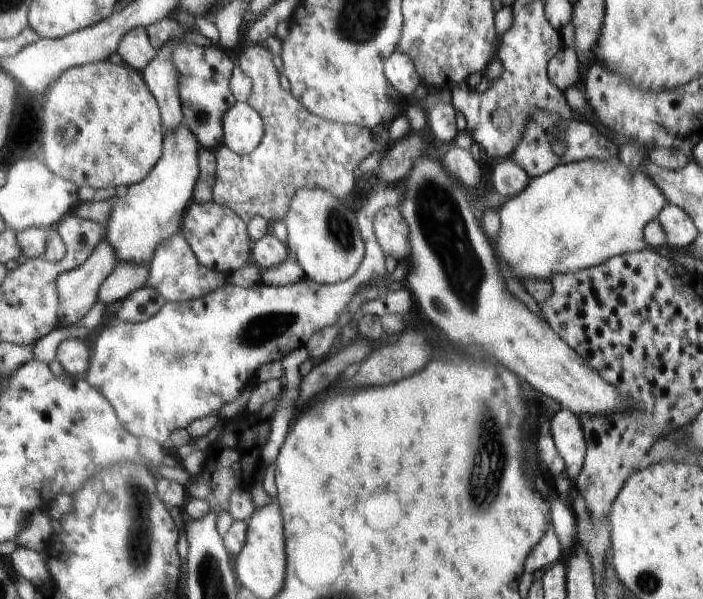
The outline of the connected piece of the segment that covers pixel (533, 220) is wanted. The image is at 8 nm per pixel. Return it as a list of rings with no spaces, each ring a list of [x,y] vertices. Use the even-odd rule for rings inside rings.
[[[614,157],[610,161],[586,159],[584,161],[558,165],[550,173],[531,179],[530,184],[528,184],[522,193],[516,197],[510,197],[504,205],[498,208],[501,225],[495,240],[497,256],[506,262],[512,274],[519,279],[521,284],[523,279],[550,281],[550,279],[557,275],[571,275],[582,269],[590,269],[598,265],[603,265],[612,257],[619,257],[626,253],[638,252],[639,250],[650,248],[644,238],[643,230],[651,221],[658,218],[660,212],[666,208],[667,204],[667,198],[664,198],[663,192],[651,181],[651,178],[641,166],[635,172],[631,173],[618,157]]]

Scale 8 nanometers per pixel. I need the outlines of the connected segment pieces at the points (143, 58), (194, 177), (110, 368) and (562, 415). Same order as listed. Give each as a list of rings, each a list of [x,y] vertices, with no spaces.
[[[134,27],[119,44],[118,52],[125,64],[134,67],[141,73],[158,57],[160,51],[151,41],[147,27]]]
[[[186,124],[166,133],[163,157],[146,181],[132,185],[116,196],[107,236],[115,248],[120,263],[151,266],[159,249],[172,237],[182,233],[187,211],[195,202],[199,178],[203,176],[200,153],[202,144]]]
[[[405,183],[374,186],[360,200],[356,209],[356,222],[366,243],[366,259],[362,267],[348,278],[334,285],[321,285],[304,276],[297,283],[272,286],[262,282],[253,287],[239,287],[224,283],[208,296],[194,301],[167,301],[162,310],[146,322],[124,322],[111,318],[95,344],[92,364],[86,379],[116,407],[119,419],[133,435],[158,442],[164,449],[178,429],[186,429],[192,422],[208,416],[218,416],[220,408],[238,398],[248,378],[263,364],[282,360],[304,344],[320,330],[336,325],[336,320],[350,299],[364,286],[378,286],[386,279],[385,255],[373,231],[373,216],[383,206],[400,207],[404,200]]]
[[[561,409],[550,420],[550,434],[565,464],[565,473],[574,482],[582,472],[587,454],[582,423],[572,411]]]

